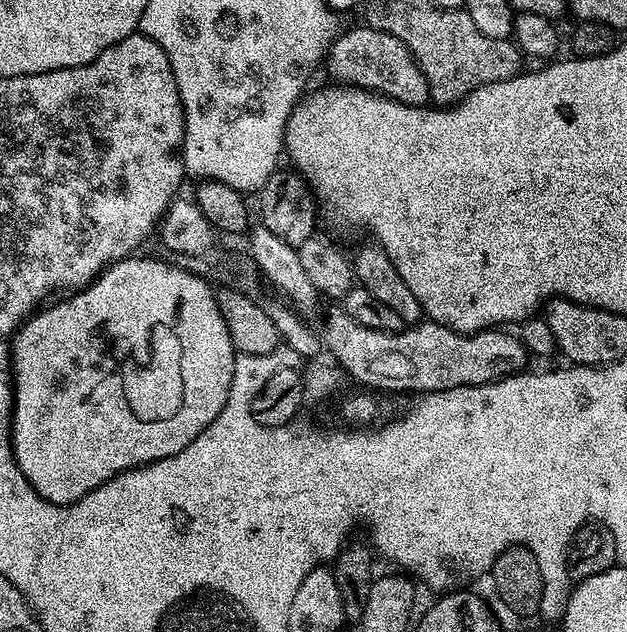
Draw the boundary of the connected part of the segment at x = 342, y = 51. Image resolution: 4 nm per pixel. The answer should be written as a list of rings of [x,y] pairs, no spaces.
[[[360,24],[352,30],[344,29],[327,51],[325,70],[332,74],[336,83],[344,86],[360,86],[373,90],[398,102],[410,106],[426,106],[431,102],[431,89],[425,80],[425,72],[415,62],[409,48],[397,36],[375,30],[372,26]]]

